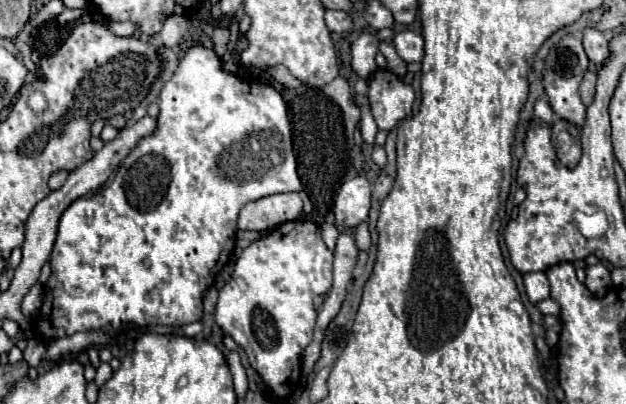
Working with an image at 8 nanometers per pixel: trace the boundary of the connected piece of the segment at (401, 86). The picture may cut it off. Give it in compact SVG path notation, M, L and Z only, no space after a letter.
M376 70L368 78L368 100L380 130L392 130L412 112L414 90L388 70Z

